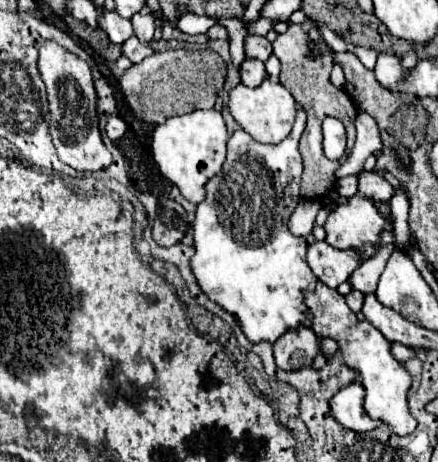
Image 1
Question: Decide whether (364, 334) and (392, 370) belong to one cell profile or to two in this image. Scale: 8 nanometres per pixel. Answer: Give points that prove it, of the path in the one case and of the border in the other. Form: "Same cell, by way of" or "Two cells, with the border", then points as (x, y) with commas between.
Same cell, by way of (371, 357)

